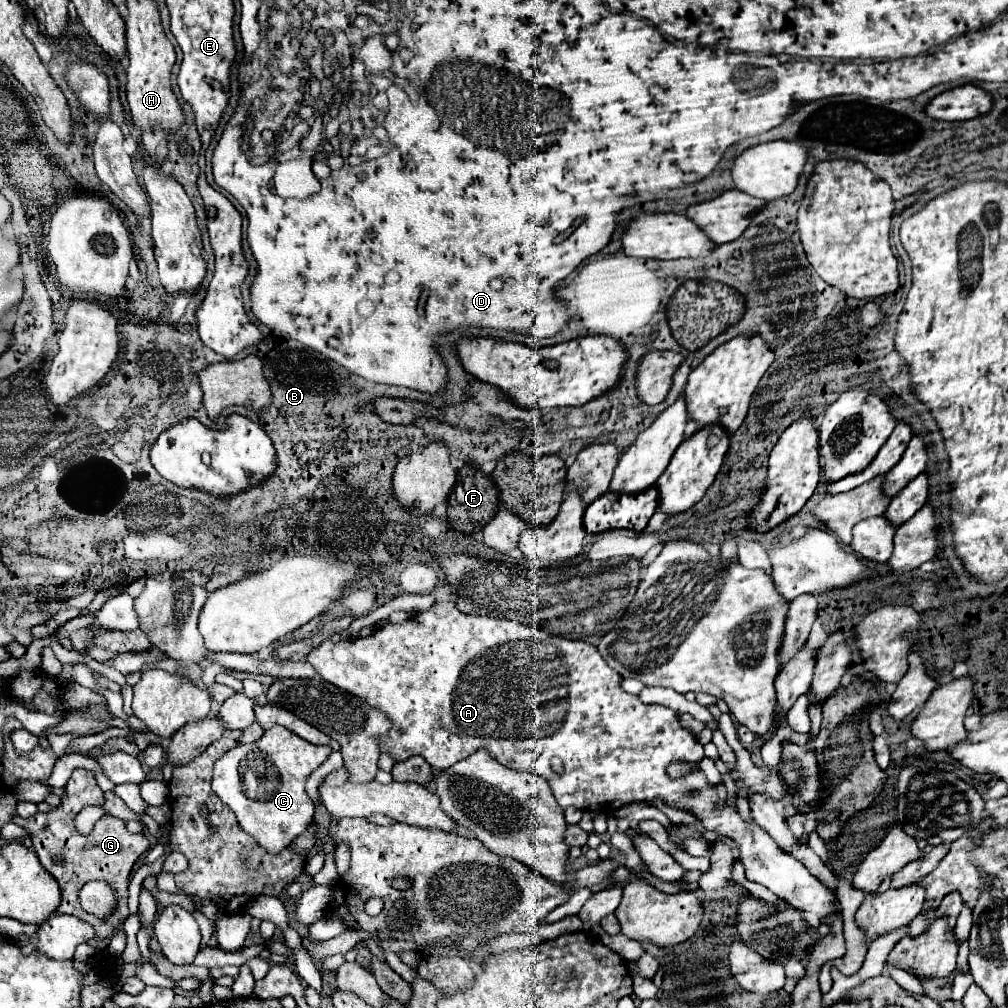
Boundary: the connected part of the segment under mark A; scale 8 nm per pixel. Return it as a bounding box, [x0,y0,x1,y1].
[307,601,839,919]

